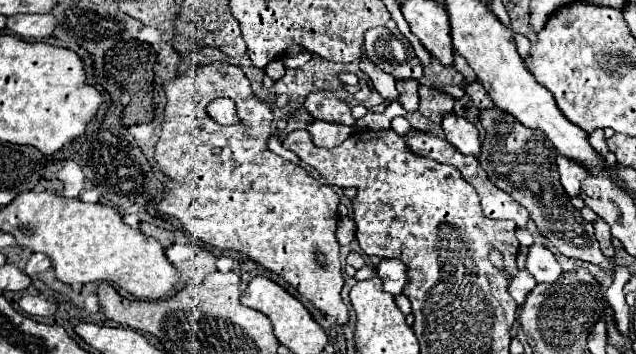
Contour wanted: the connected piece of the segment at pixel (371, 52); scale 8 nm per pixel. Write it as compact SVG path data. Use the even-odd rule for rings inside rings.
M375 27L365 31L365 55L385 73L395 79L419 79L423 75L421 61L417 59L411 43L389 27Z

